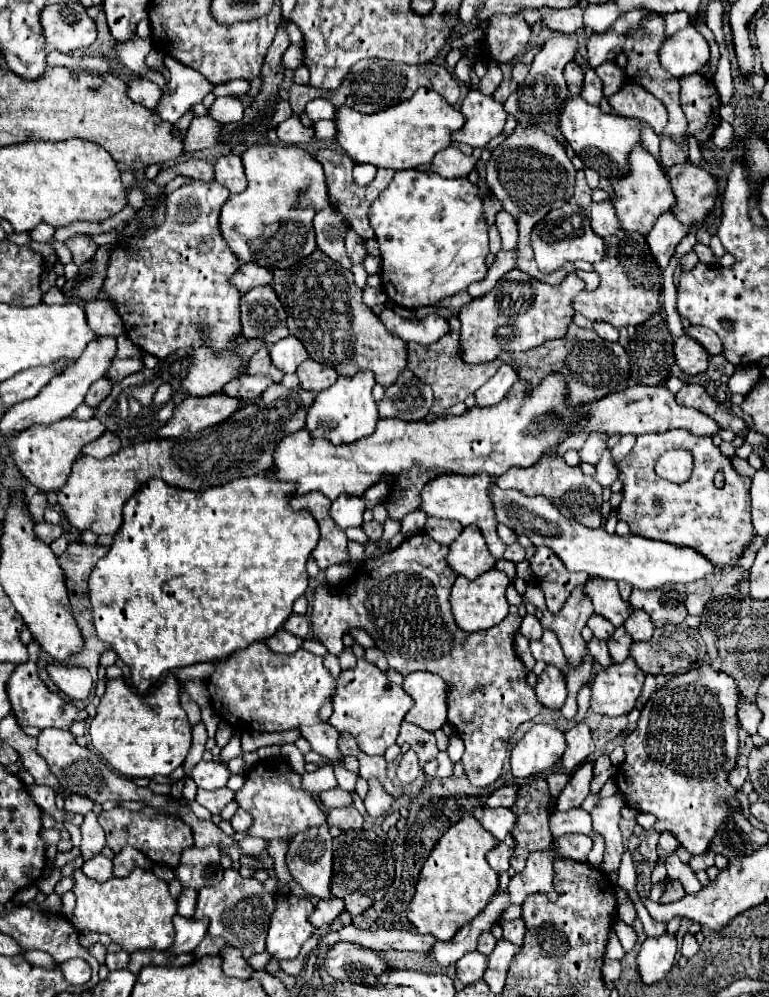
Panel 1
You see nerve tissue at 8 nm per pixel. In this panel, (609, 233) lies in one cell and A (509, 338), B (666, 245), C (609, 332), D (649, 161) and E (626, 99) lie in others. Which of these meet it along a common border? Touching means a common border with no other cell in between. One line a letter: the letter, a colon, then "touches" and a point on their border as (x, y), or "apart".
A: touches (574, 298)
B: touches (652, 254)
C: touches (606, 322)
D: touches (622, 226)
E: apart

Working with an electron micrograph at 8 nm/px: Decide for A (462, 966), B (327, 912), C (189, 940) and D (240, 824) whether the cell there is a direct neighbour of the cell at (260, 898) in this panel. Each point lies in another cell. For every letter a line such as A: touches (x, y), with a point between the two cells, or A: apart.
A: apart
B: apart
C: touches (205, 920)
D: apart

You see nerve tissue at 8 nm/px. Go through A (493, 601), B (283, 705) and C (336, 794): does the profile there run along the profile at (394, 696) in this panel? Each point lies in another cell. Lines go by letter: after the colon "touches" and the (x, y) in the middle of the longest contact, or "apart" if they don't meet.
A: apart
B: touches (335, 689)
C: apart

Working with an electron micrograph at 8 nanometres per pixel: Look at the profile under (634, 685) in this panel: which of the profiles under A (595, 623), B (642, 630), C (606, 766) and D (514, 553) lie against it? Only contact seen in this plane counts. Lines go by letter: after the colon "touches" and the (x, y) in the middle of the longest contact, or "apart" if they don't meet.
A: apart
B: apart
C: apart
D: apart

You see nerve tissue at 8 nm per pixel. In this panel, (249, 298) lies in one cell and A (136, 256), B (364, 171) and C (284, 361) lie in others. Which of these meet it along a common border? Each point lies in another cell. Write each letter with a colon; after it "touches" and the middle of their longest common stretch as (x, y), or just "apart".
A: touches (239, 313)
B: apart
C: touches (278, 340)

